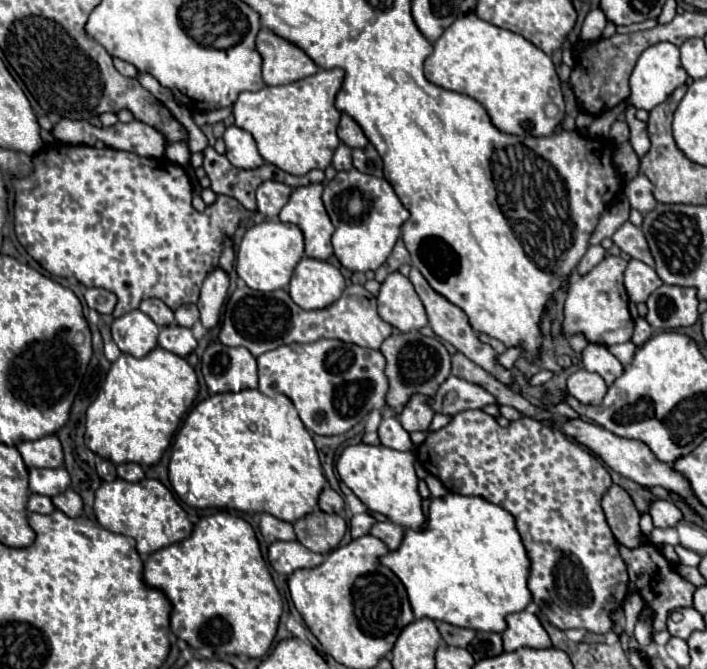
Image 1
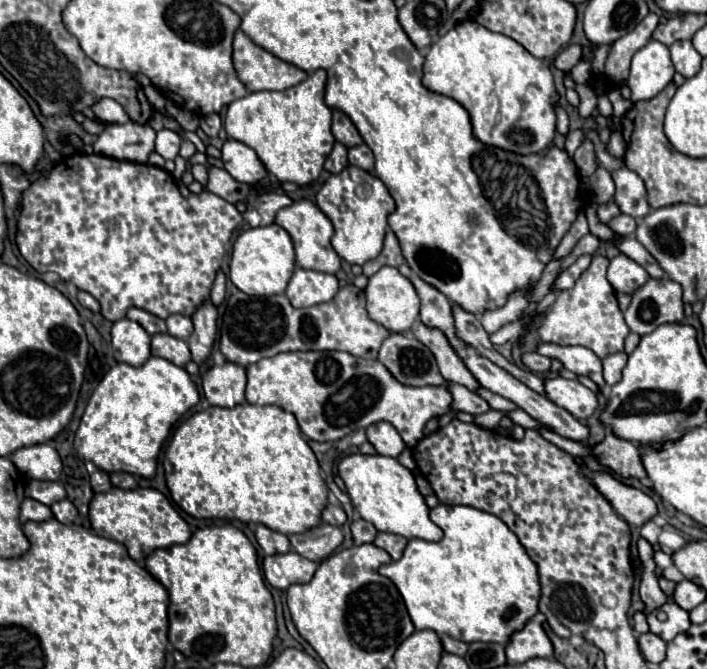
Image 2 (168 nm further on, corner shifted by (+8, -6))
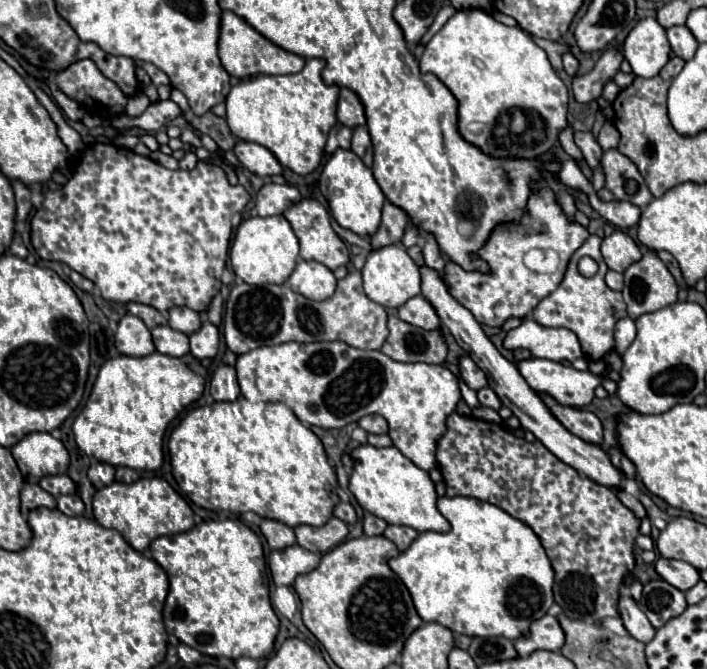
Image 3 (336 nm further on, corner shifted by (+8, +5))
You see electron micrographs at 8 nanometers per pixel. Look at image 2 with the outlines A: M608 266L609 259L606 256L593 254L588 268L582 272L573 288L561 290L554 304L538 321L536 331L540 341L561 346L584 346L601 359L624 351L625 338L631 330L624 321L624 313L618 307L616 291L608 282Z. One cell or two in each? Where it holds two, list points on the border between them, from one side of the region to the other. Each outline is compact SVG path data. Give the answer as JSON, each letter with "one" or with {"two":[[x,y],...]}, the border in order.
{"A":"one"}

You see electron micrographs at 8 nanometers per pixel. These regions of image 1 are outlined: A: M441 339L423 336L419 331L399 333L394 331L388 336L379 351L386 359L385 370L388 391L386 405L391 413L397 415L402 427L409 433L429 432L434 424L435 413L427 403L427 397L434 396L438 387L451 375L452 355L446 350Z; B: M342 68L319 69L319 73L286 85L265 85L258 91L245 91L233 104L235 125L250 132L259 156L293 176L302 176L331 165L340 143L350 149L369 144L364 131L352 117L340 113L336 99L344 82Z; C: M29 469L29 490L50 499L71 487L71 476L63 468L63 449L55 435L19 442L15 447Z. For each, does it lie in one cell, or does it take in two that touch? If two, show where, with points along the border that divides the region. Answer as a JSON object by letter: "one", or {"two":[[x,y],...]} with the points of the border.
{"A":{"two":[[426,397],[422,393],[416,393],[405,404],[398,415]]},"B":{"two":[[341,113],[336,129],[336,135],[341,142]]},"C":{"two":[[62,466],[45,467],[28,468]]}}

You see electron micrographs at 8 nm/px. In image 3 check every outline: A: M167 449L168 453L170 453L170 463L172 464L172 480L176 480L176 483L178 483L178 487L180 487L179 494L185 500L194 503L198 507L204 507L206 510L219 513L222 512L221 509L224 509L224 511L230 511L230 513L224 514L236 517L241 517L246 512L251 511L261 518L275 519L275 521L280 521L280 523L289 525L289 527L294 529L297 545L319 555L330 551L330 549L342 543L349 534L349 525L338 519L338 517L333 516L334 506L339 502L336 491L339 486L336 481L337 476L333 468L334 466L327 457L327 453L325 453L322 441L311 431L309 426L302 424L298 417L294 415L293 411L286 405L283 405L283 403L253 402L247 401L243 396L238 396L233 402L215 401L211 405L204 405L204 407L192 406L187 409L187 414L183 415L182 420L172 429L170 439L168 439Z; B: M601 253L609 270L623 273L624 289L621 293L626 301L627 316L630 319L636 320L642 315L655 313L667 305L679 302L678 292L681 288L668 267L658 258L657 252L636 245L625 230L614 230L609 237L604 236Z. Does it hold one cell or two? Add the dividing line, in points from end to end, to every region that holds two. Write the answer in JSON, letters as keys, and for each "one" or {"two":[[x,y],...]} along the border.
{"A":{"two":[[332,515],[319,526],[297,524],[293,528]]},"B":{"two":[[644,249],[641,257],[623,273]]}}

